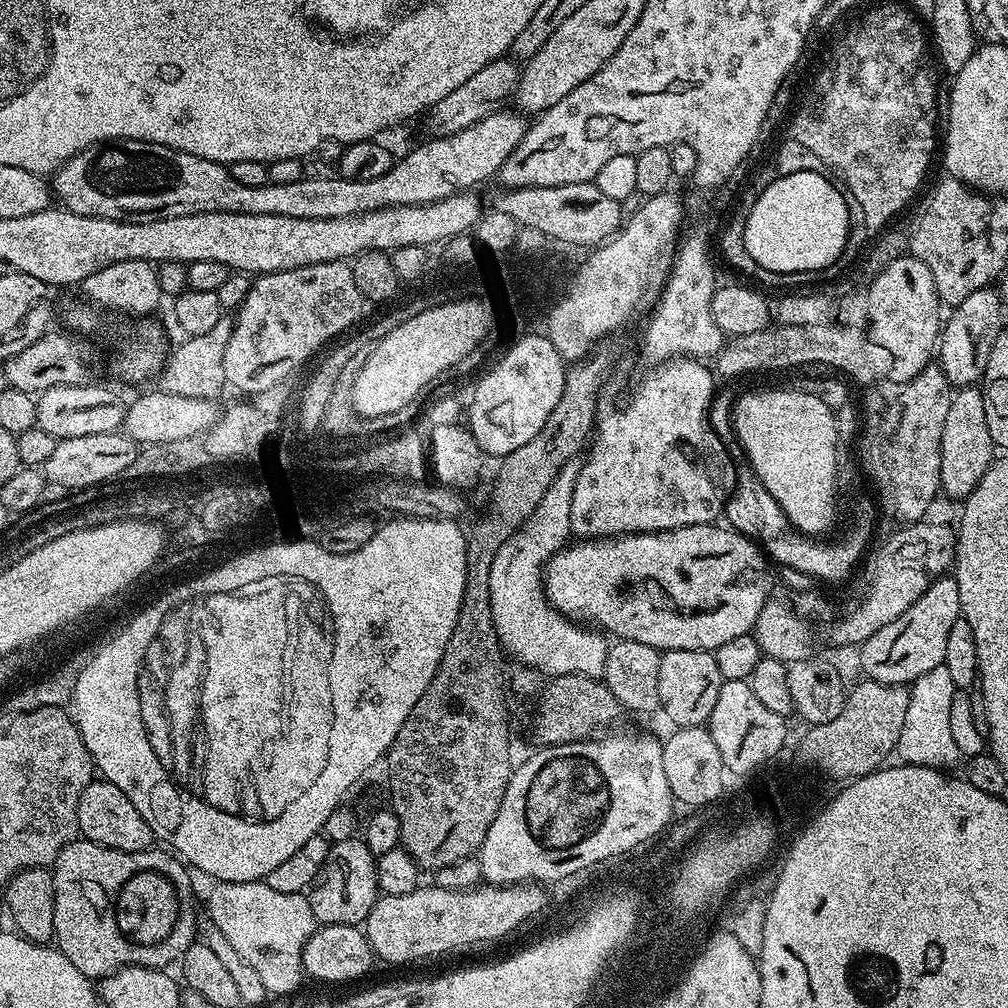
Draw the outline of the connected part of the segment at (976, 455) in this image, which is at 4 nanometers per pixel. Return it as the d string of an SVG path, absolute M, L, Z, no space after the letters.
M979 387L956 388L952 392L950 411L946 414L946 422L942 422L940 457L940 487L943 495L957 498L969 496L974 486L982 482L982 474L986 474L992 465L994 445L990 438L990 426L986 426L984 394Z

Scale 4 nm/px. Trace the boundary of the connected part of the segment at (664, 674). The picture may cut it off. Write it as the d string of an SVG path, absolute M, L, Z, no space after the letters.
M674 650L664 652L658 666L658 698L660 708L676 728L699 728L712 716L718 690L724 684L715 655L708 650Z

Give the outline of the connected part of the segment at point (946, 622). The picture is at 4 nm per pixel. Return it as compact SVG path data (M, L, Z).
M945 574L932 582L927 590L894 622L882 626L864 643L860 649L863 675L880 684L911 685L912 681L922 678L926 670L944 663L946 658L946 641L954 622L962 618L958 582L955 575Z

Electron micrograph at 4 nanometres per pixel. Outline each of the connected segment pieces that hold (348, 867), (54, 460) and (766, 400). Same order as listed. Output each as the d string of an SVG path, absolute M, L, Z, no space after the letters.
M360 838L338 841L329 847L320 876L310 889L312 913L317 922L321 925L363 925L378 899L376 862L377 857L370 854L370 850Z
M117 430L106 434L86 434L86 438L66 438L54 446L54 454L46 458L42 471L47 483L64 488L92 488L107 485L115 476L123 477L135 460L138 445L135 440Z
M764 388L761 392L744 392L741 396L737 395L735 397L732 410L732 425L736 427L736 436L740 439L741 446L744 447L744 455L756 472L756 477L762 482L762 486L766 486L766 490L774 498L774 502L778 502L778 506L786 514L786 518L793 529L813 538L823 537L825 535L823 532L830 531L836 524L836 502L838 502L838 495L833 491L832 430L834 424L835 420L826 403L820 401L817 396L808 390L795 392L792 388Z

